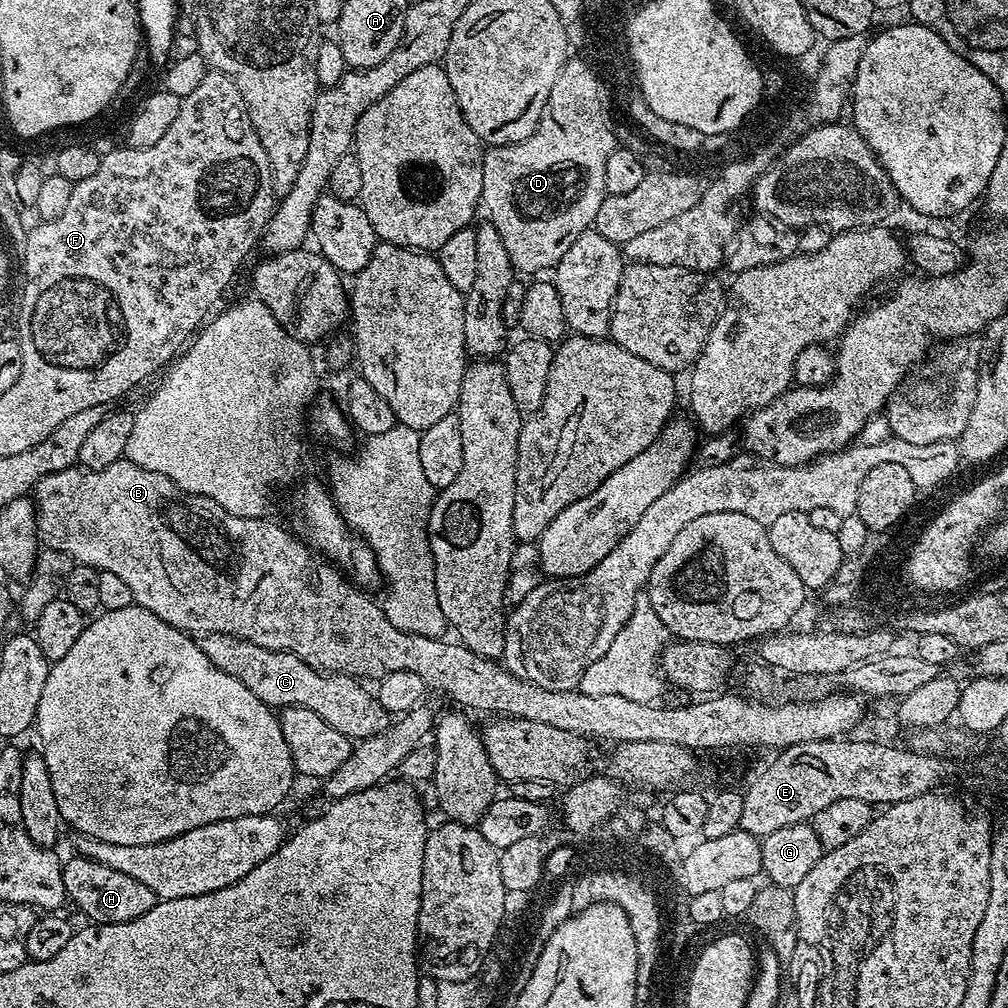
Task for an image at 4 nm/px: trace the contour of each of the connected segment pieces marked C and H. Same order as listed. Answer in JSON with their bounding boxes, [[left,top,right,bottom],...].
[[199,632,390,742],[62,854,158,924]]

